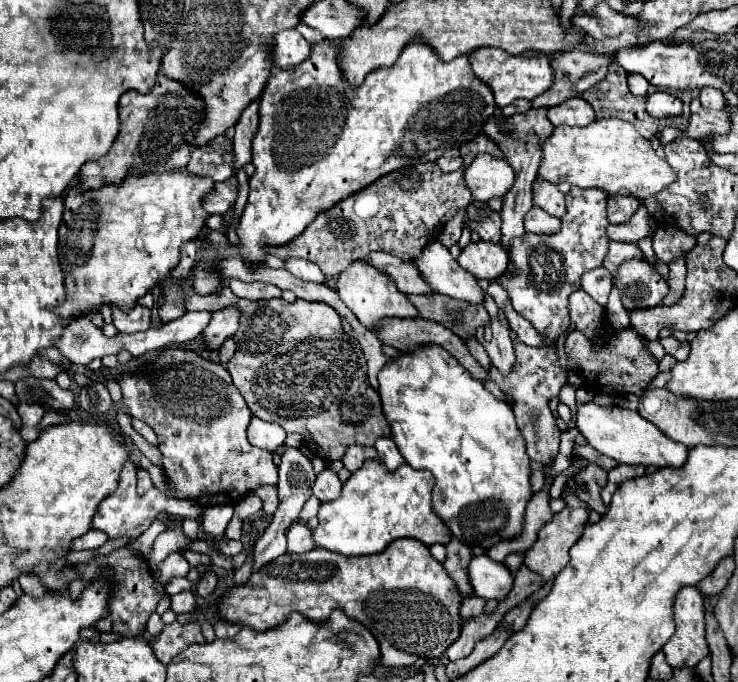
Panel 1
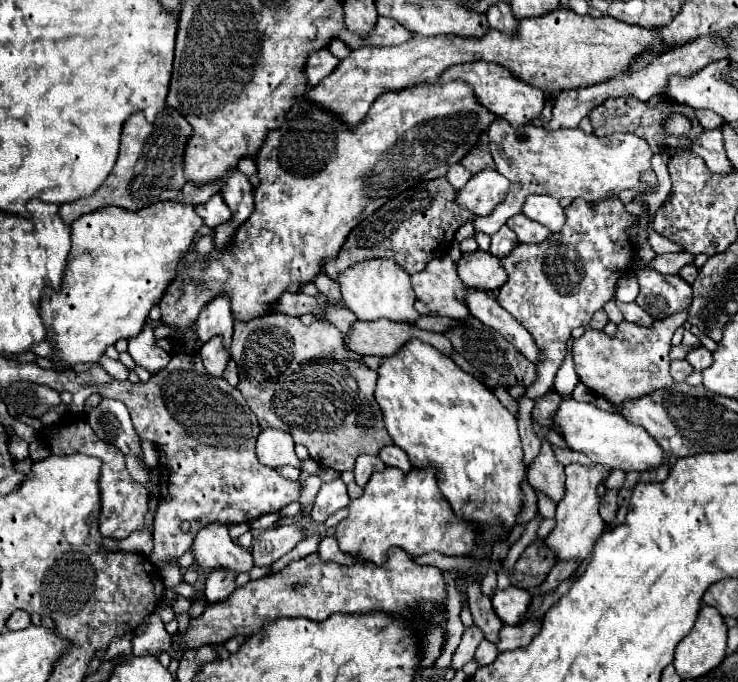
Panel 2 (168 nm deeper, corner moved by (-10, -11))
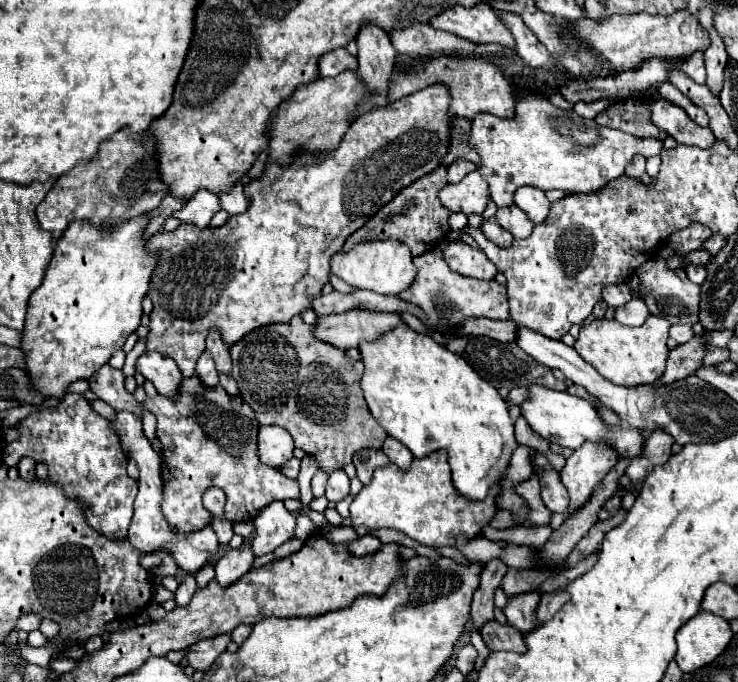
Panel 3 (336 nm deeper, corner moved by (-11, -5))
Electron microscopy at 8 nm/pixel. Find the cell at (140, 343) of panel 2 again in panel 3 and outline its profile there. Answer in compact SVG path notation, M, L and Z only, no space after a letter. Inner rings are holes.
M144 352L136 360L136 370L150 380L160 394L174 394L182 382L176 362L160 352Z

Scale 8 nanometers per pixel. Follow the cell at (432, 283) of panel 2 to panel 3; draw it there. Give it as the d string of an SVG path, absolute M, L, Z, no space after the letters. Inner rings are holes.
M440 248L428 250L428 254L420 254L420 258L414 258L414 264L418 268L418 276L412 286L400 294L400 298L420 306L428 314L430 326L436 326L436 322L444 322L444 326L456 326L468 316L486 316L494 320L510 318L504 286L500 286L496 280L466 278L452 272L444 262Z

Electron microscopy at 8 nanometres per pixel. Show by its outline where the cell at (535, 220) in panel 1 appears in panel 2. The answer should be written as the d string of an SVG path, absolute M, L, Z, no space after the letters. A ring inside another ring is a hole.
M517 214L511 220L507 220L507 226L517 234L519 242L523 242L523 244L539 244L539 242L547 240L549 234L551 234L551 230L543 228L535 220L529 220L523 214Z

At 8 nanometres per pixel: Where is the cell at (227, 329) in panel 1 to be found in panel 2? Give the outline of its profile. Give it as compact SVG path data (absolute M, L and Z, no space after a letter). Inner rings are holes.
M213 338L207 344L203 344L199 356L201 356L205 368L209 370L209 374L213 374L213 376L221 376L231 358L229 352L225 348L221 348L221 338Z

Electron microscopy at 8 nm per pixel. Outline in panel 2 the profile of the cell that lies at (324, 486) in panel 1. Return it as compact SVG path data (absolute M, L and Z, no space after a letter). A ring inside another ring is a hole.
M333 480L329 484L323 484L317 498L315 498L315 508L312 509L311 517L315 522L323 523L325 518L349 504L347 496L347 486L343 480Z

